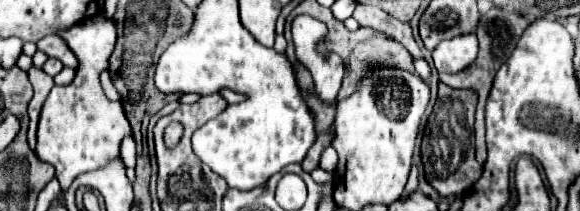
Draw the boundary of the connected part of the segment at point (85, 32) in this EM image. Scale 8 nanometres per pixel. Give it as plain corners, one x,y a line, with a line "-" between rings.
93,16
59,32
79,60
77,76
69,86
53,86
39,116
37,156
55,168
55,176
65,192
83,172
95,170
107,160
119,156
123,136
132,135
129,121
123,116
121,102
109,102
99,84
99,72
107,70
107,60
117,40
115,24
109,18

